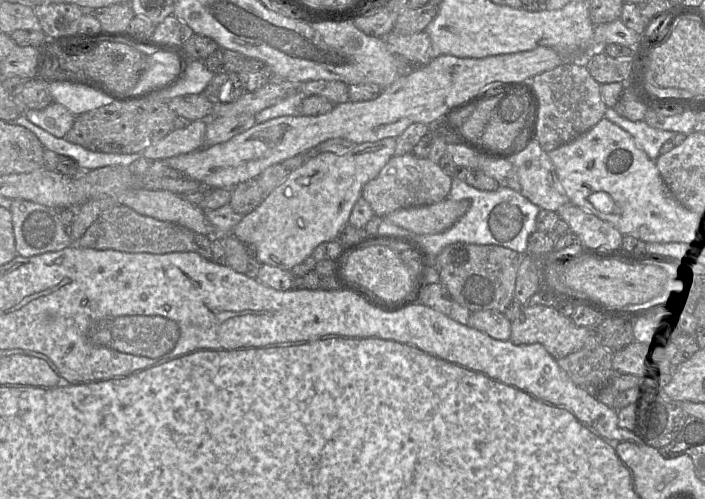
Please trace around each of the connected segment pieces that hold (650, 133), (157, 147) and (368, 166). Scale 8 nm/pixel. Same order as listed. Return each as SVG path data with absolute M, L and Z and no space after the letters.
M607 107L604 117L630 133L638 146L652 160L656 160L659 157L662 145L678 133L653 128L644 120L630 121L620 116L614 108L610 107Z
M191 121L187 127L173 130L142 151L142 156L150 160L161 160L196 151L204 146L206 127L206 121Z
M384 138L355 145L352 150L342 155L315 153L306 164L290 171L285 181L267 195L255 210L244 215L232 234L248 247L261 265L290 271L310 257L318 245L336 239L341 229L348 224L352 208L361 198L363 187L374 179L395 155L395 148L395 138Z

